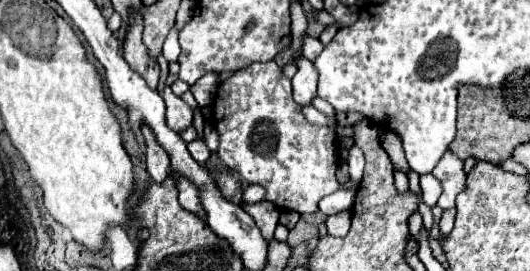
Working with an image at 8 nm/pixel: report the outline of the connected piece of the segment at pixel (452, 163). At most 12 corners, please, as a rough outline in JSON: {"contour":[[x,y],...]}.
{"contour":[[447,150],[431,172],[443,194],[443,210],[455,208],[455,198],[465,186],[463,160]]}

